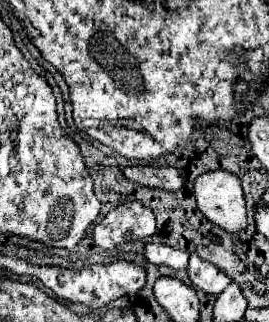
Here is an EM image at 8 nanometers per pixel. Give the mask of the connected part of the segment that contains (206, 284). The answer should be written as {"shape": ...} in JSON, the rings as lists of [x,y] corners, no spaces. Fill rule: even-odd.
{"shape":[[[190,253],[190,263],[186,271],[188,271],[190,281],[208,295],[220,295],[232,281],[226,273],[222,273],[212,263],[200,259],[196,253]]]}

